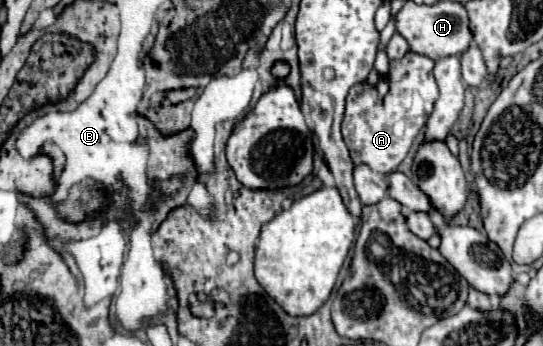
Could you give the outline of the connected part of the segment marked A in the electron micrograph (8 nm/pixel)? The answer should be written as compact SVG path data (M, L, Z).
M408 51L402 59L390 61L390 91L384 101L378 99L376 87L368 85L366 81L350 89L346 99L346 115L342 121L342 135L354 165L366 163L382 175L396 171L396 167L410 151L416 135L426 125L434 101L438 99L438 85L434 81L432 69L434 61L430 57Z

